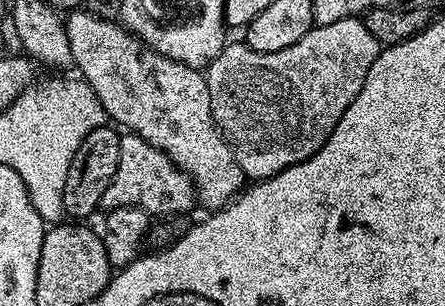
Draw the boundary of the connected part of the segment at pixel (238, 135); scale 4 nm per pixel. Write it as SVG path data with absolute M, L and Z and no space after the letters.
M358 16L336 20L336 24L327 26L314 25L292 48L280 52L256 52L244 42L227 43L207 66L206 83L214 122L233 148L247 179L271 178L320 152L348 104L364 88L364 76L368 76L368 68L372 68L379 49L377 38Z

